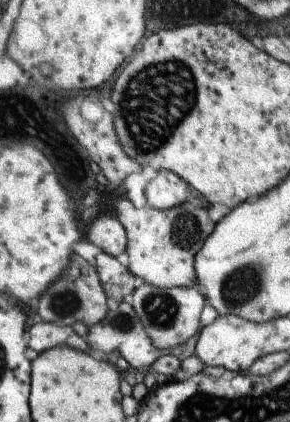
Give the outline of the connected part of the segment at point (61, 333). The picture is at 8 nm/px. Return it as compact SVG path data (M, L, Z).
M45 320L30 327L27 332L27 343L39 354L61 345L69 345L71 348L85 352L91 351L88 340L79 336L71 326L58 325Z

